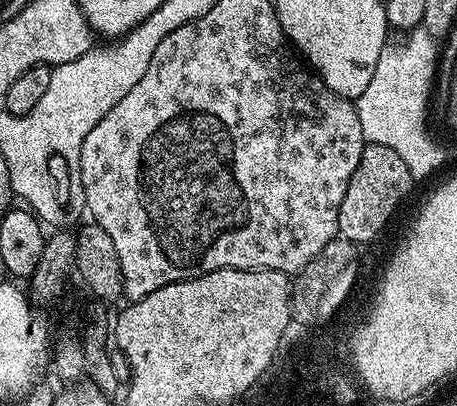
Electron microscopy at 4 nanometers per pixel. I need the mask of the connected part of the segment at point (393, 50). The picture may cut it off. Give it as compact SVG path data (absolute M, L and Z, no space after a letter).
M424 27L412 29L406 36L409 37L405 44L390 43L381 51L371 82L355 103L366 144L391 146L391 150L407 162L413 177L421 178L431 175L441 164L441 152L429 137L429 128L425 125L429 91L439 73L439 44L427 35Z

